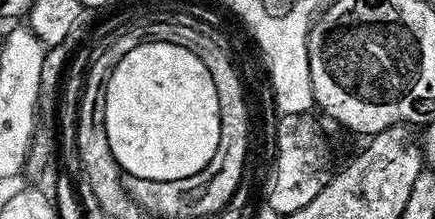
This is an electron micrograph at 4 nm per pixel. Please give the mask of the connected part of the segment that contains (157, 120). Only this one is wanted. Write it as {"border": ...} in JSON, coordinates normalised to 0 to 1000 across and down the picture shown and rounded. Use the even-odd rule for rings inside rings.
{"border":[[[333,192],[287,242],[271,283],[241,438],[241,607],[276,781],[301,817],[409,836],[425,808],[444,808],[444,790],[471,772],[480,717],[499,699],[506,603],[490,356],[457,260],[434,224],[402,201]]]}

